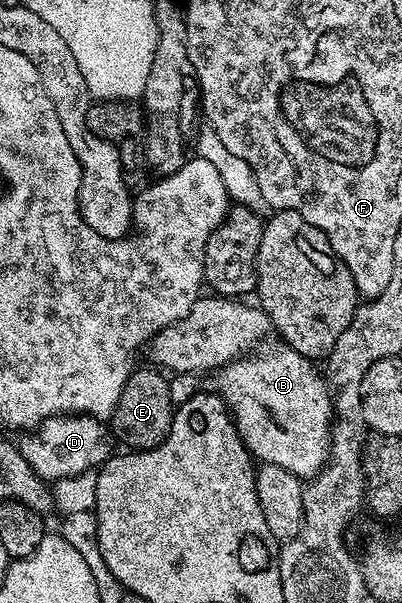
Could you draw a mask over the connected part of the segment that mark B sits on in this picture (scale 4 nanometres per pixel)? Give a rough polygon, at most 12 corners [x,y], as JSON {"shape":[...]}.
{"shape":[[287,344],[223,365],[217,392],[259,462],[309,479],[334,403]]}

